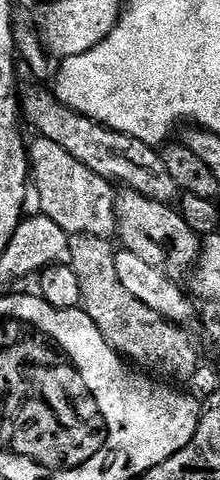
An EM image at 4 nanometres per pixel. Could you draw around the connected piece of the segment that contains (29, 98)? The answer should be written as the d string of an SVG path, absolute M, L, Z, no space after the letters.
M30 86L26 91L24 88L20 92L19 111L24 122L29 122L40 138L55 141L55 145L63 145L63 149L67 149L67 153L71 153L75 161L83 161L87 169L99 173L114 184L122 185L135 193L143 193L143 197L151 197L151 201L170 205L178 202L177 186L167 165L163 165L163 157L158 148L148 147L146 143L127 133L113 131L91 117L63 105L48 86Z

